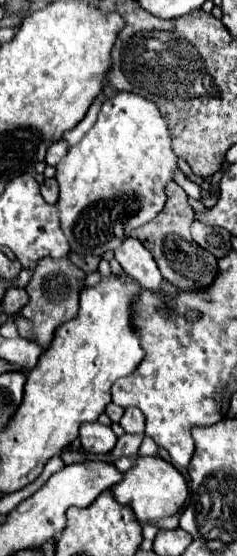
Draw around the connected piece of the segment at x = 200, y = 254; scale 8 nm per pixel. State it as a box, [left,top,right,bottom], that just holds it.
[131,182,217,290]

